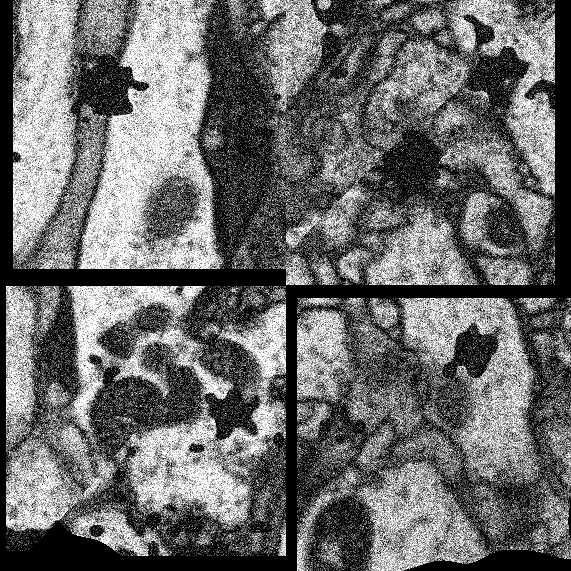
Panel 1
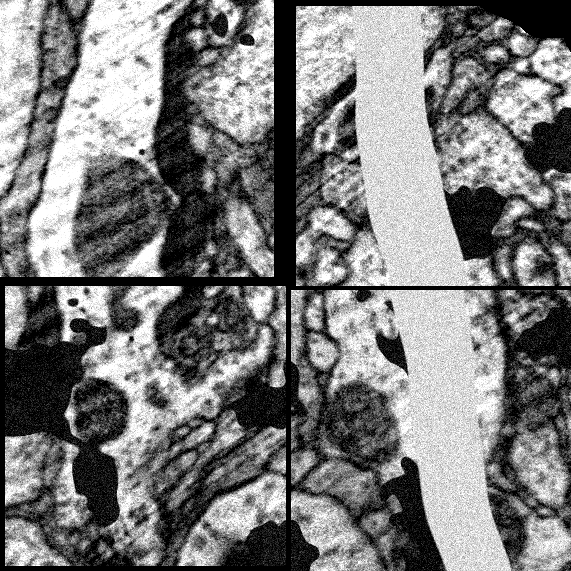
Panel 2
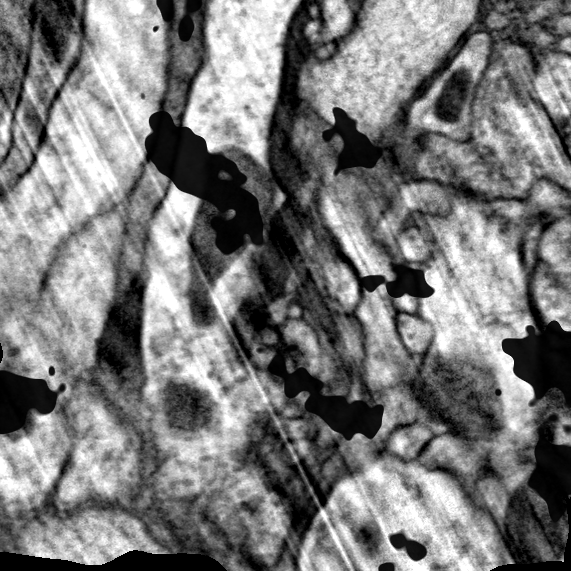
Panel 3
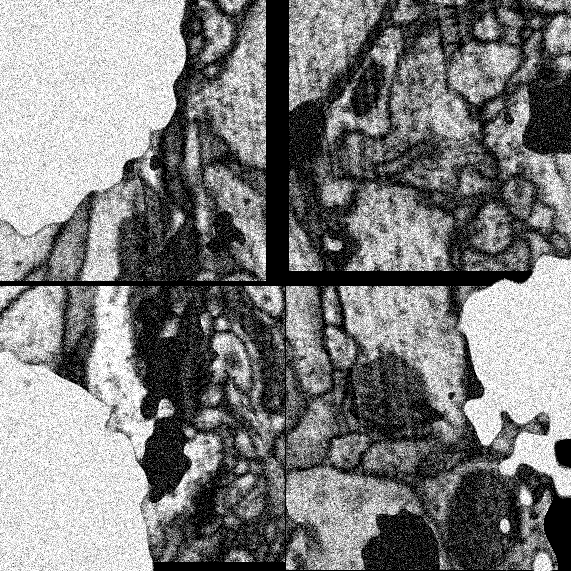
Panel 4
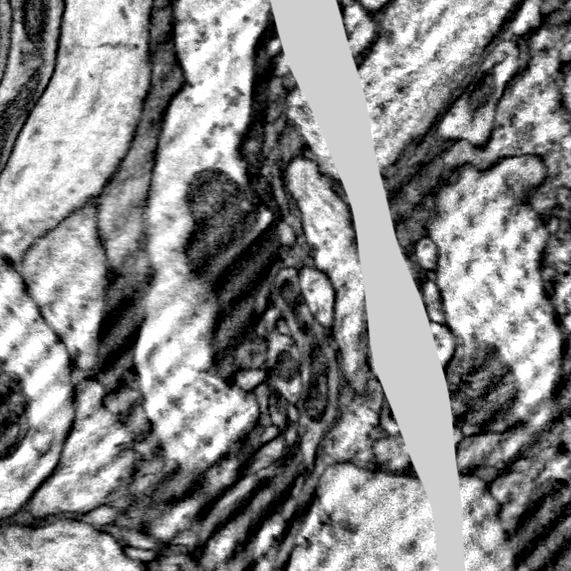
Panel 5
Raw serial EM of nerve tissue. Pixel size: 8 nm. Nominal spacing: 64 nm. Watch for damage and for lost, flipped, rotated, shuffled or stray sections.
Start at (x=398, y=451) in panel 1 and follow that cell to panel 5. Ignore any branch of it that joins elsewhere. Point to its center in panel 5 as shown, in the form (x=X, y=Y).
(x=482, y=451)

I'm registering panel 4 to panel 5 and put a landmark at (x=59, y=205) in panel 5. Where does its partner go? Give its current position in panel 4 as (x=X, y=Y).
(x=19, y=255)

